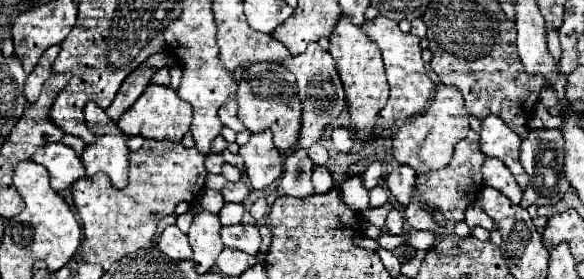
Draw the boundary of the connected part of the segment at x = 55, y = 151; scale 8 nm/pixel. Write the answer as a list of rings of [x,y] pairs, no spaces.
[[[54,142],[54,144],[46,144],[46,146],[38,148],[38,152],[32,156],[32,162],[40,164],[48,170],[50,184],[54,186],[56,192],[66,190],[78,178],[84,176],[80,158],[76,156],[76,152],[70,146],[66,146],[62,142]]]

